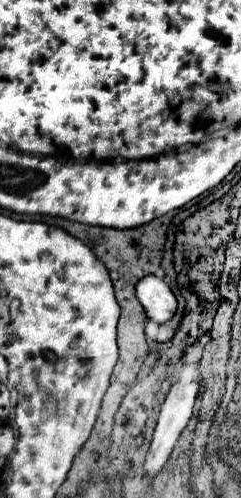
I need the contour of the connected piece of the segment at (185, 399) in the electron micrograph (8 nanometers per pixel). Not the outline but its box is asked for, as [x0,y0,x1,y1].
[143,381,199,479]

